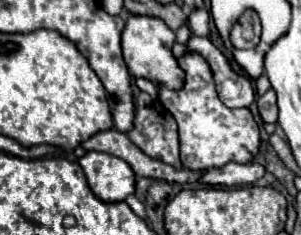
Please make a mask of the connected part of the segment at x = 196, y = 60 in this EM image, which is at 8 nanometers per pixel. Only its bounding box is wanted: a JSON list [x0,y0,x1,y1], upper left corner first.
[158,52,260,172]

